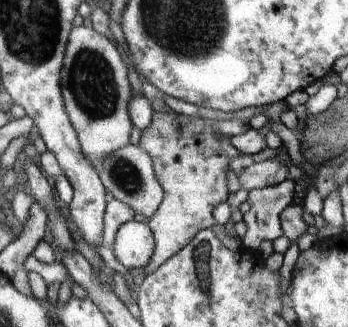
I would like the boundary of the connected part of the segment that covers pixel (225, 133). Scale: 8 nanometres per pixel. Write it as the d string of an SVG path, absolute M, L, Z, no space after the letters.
M153 112L152 124L140 130L138 145L152 160L152 168L164 196L156 212L147 221L155 240L152 258L144 274L158 270L173 254L186 246L198 232L215 224L212 210L228 200L226 173L230 162L241 153L230 139L249 130L249 122L237 118L216 121L169 112Z

